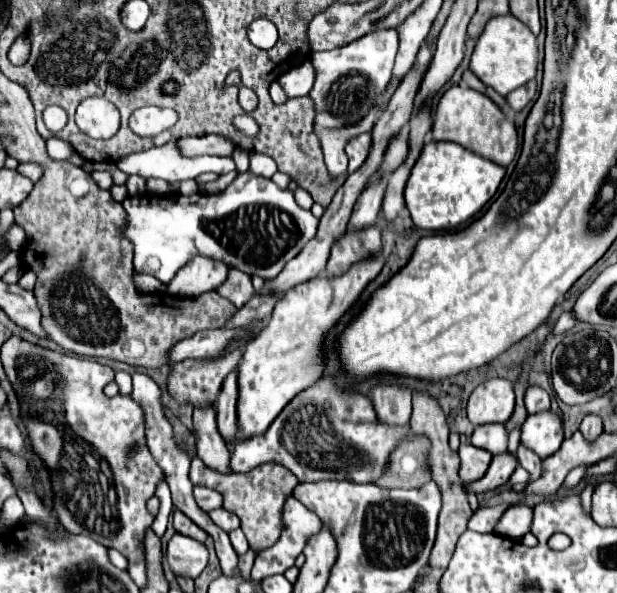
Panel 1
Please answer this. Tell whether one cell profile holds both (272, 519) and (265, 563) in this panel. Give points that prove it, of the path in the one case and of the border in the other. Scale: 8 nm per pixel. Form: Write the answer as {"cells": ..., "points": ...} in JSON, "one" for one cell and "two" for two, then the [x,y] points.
{"cells":"two","points":[[257,554],[260,551],[268,550],[268,547],[275,545],[276,541],[280,538],[283,529],[282,514],[284,503],[293,494]]}

